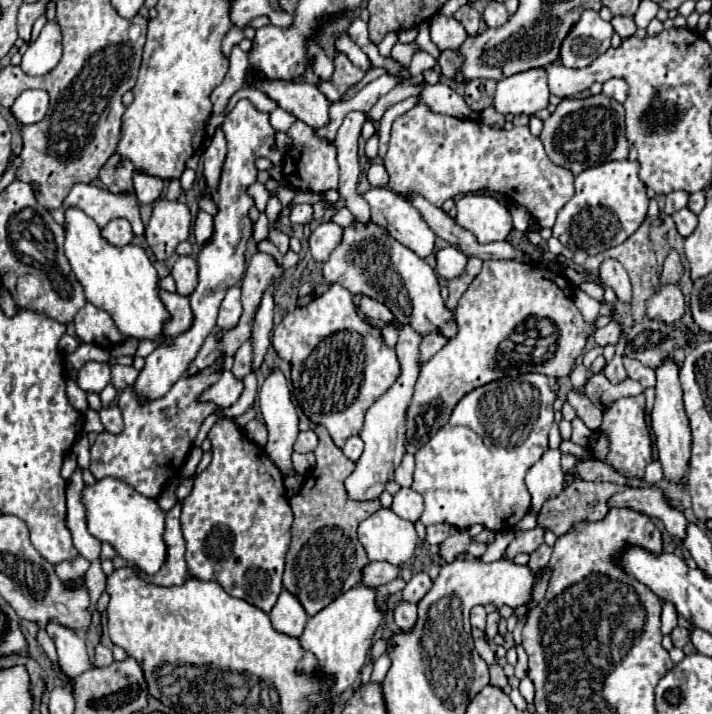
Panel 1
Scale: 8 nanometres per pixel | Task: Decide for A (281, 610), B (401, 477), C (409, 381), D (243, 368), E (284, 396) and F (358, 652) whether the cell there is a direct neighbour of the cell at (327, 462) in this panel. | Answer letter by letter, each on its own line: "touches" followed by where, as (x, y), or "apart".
A: touches (297, 600)
B: apart
C: touches (347, 493)
D: apart
E: touches (300, 484)
F: touches (333, 599)

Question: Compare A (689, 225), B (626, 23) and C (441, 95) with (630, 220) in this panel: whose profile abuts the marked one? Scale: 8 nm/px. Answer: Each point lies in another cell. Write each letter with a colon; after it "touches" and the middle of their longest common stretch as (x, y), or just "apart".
A: apart
B: apart
C: apart

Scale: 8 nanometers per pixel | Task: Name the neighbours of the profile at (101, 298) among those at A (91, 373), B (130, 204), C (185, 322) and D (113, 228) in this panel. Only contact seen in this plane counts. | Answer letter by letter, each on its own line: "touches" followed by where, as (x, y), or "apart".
A: apart
B: touches (86, 215)
C: touches (167, 310)
D: touches (110, 243)

